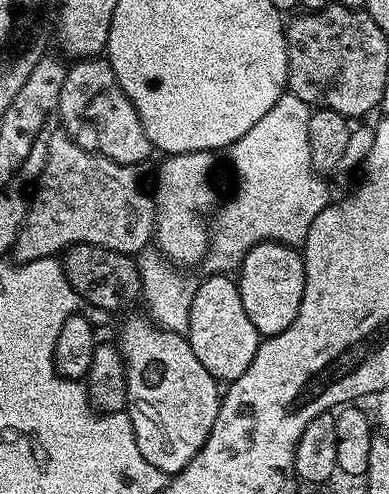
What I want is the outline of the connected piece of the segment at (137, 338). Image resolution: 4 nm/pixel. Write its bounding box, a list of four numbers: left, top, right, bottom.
[118,315,221,475]

